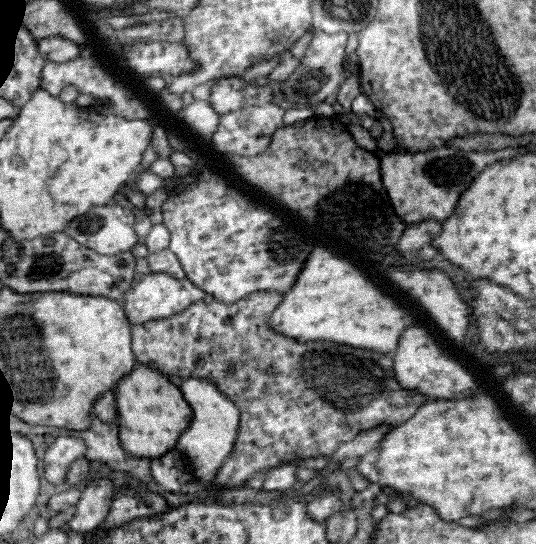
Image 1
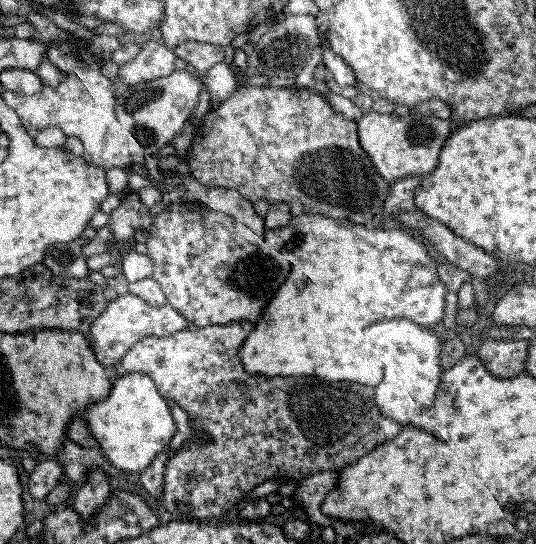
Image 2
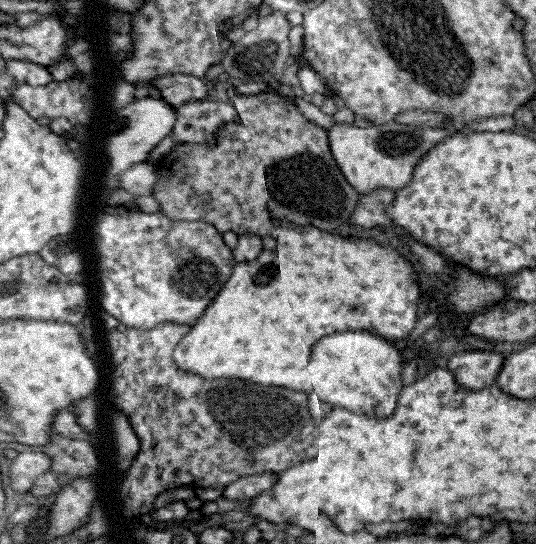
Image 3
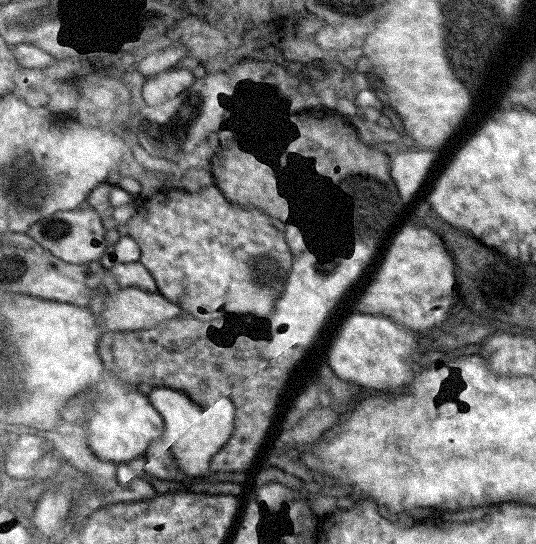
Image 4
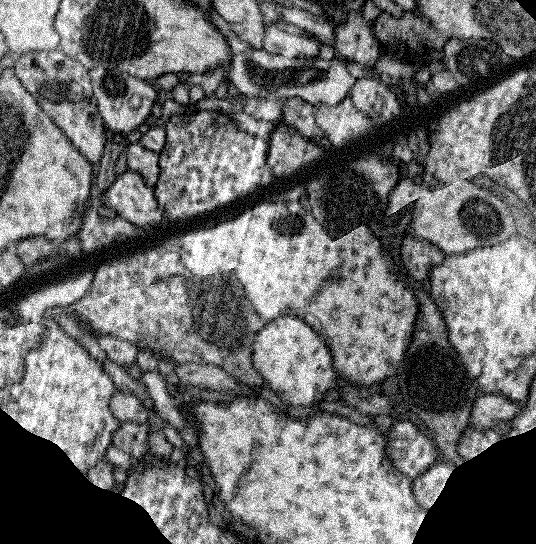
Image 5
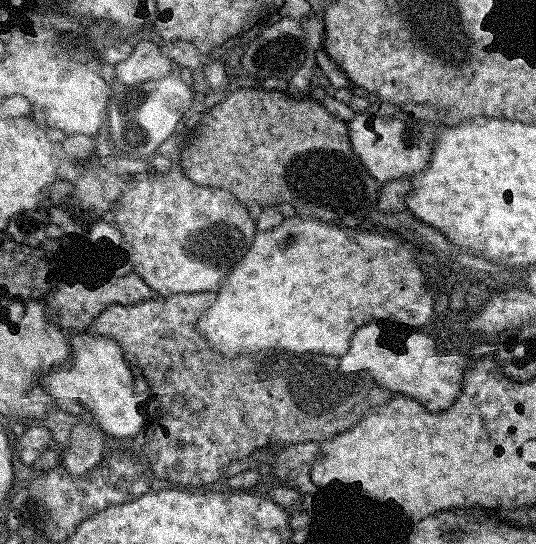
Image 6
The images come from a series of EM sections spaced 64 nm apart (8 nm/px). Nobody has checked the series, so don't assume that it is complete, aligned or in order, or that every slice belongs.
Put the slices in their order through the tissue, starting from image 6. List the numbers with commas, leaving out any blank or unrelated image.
6, 2, 3, 1, 4, 5

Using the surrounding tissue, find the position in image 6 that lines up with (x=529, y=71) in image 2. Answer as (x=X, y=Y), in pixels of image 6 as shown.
(x=523, y=74)

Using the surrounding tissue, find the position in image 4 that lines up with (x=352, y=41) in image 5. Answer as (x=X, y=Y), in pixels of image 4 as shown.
(x=209, y=45)

